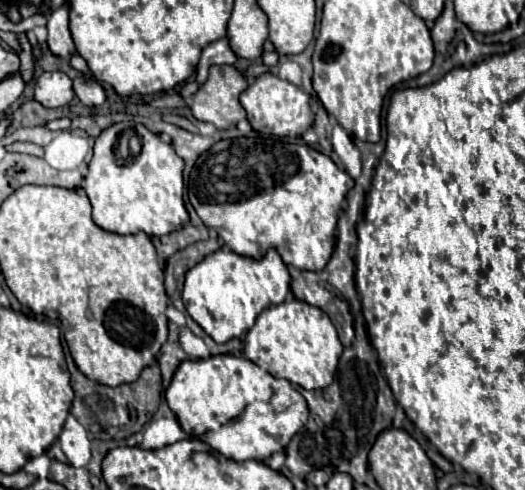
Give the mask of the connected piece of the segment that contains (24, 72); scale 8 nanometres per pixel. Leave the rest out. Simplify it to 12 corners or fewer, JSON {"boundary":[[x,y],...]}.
{"boundary":[[25,34],[21,42],[21,78],[25,84],[33,80],[33,56]]}

